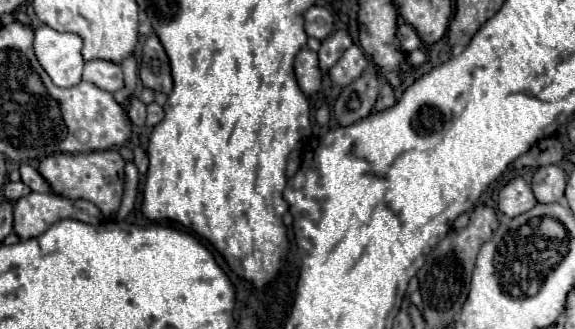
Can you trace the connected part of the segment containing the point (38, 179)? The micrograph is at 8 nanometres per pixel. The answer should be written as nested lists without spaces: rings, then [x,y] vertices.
[[[23,163],[19,171],[21,171],[21,181],[27,183],[33,191],[37,191],[37,193],[51,193],[51,185],[41,177],[41,173],[35,167]]]

